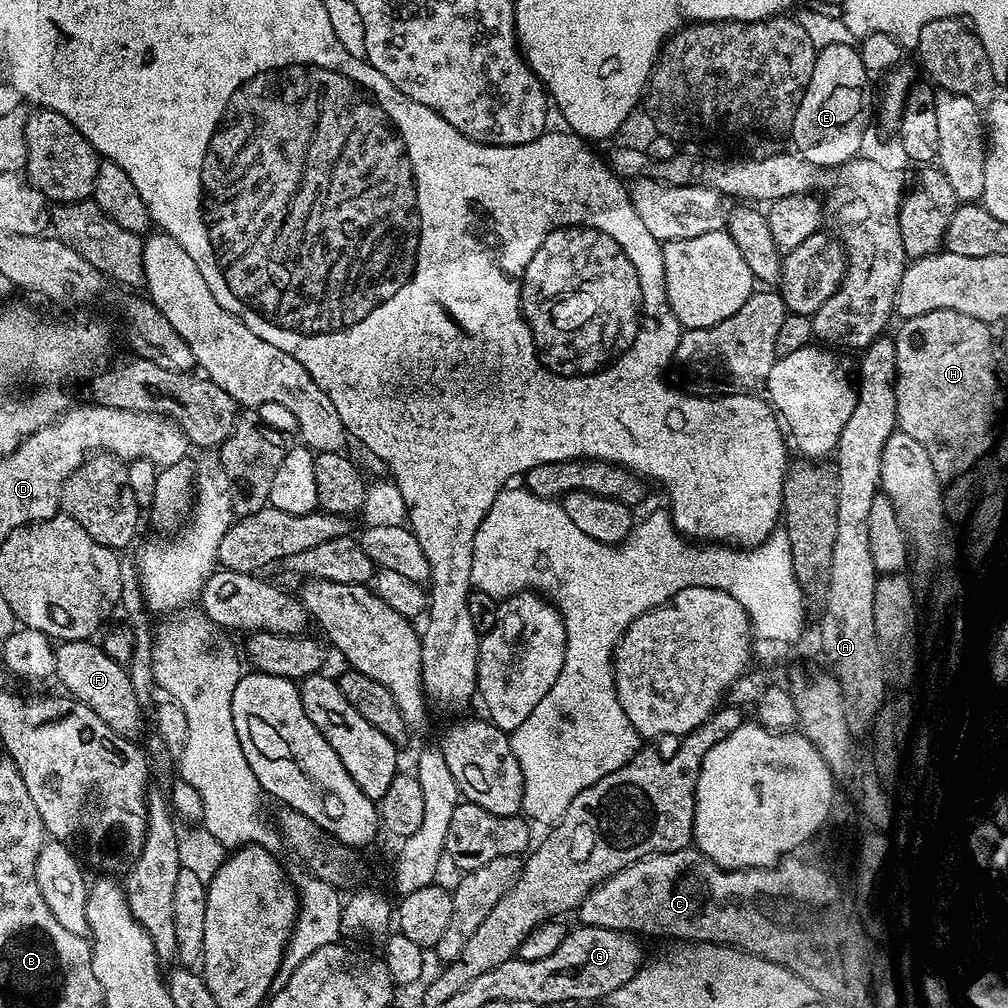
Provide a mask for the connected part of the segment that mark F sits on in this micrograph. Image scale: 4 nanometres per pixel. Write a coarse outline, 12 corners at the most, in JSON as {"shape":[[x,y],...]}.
{"shape":[[92,640],[54,648],[55,679],[122,738],[146,712],[129,669]]}

